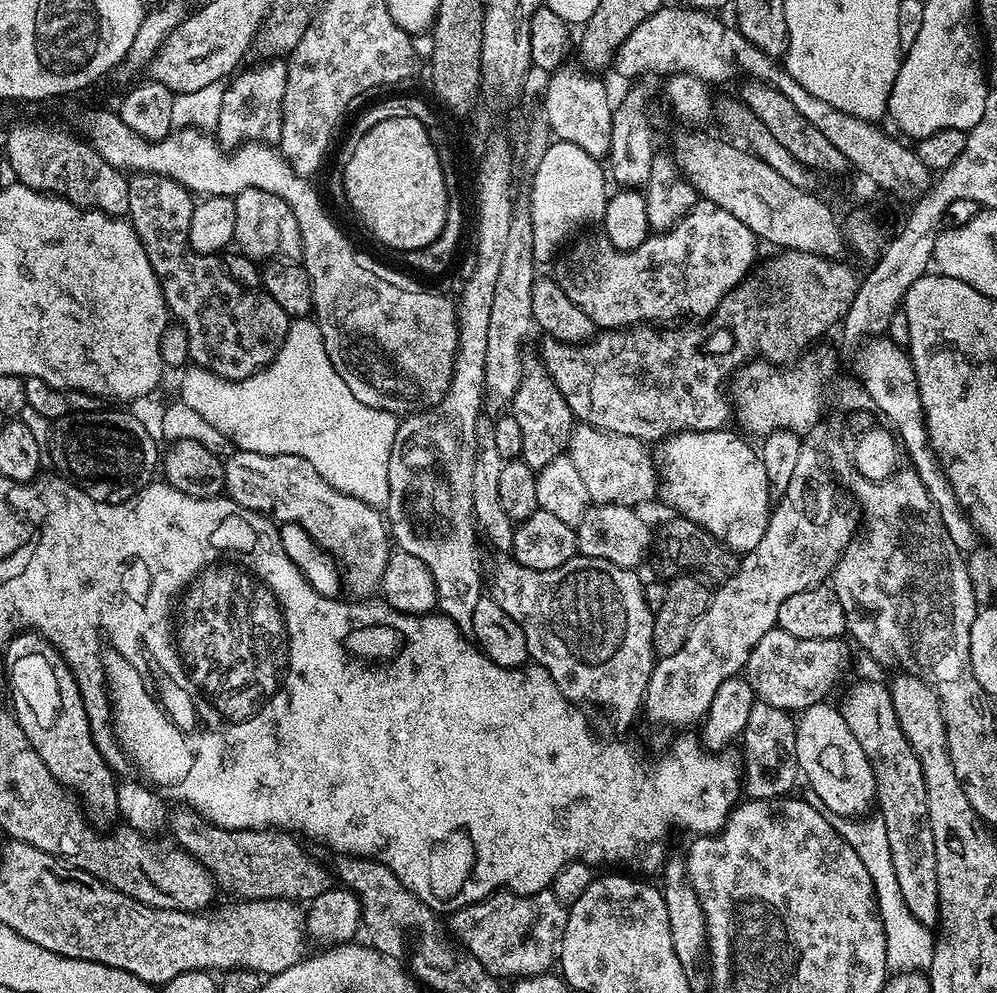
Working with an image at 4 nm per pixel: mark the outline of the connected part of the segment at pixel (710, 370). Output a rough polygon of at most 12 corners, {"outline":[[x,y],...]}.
{"outline":[[780,250],[701,332],[545,335],[579,423],[659,442],[730,420],[725,385],[843,321],[861,277]]}

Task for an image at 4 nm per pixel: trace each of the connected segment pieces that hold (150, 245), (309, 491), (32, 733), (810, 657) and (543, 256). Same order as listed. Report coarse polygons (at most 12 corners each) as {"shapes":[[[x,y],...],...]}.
{"shapes":[[[153,172],[128,220],[189,359],[245,380],[292,318],[189,242],[196,202]],[[233,451],[238,506],[305,528],[349,597],[379,593],[381,509],[334,490],[297,456]],[[31,630],[3,649],[11,711],[89,821],[118,780],[64,656]],[[762,636],[744,677],[764,704],[823,703],[850,656],[843,639]],[[565,140],[530,176],[532,257],[603,221],[601,161]]]}

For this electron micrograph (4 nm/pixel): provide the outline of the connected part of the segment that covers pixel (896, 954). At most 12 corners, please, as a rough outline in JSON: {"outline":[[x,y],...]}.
{"outline":[[819,807],[875,887],[887,966],[926,972],[936,936],[902,897],[879,810]]}

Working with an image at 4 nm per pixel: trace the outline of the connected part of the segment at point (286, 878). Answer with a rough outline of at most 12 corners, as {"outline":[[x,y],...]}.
{"outline":[[219,828],[172,836],[240,900],[311,902],[334,880],[287,830]]}

